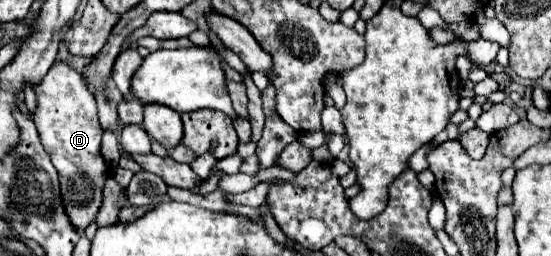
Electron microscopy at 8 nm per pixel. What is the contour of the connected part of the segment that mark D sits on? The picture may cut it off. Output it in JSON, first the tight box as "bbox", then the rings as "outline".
{"bbox":[32,63,112,231],"outline":[[[54,63],[46,77],[34,87],[34,93],[38,105],[32,111],[32,119],[36,123],[40,143],[58,171],[64,211],[68,211],[72,225],[76,225],[78,231],[84,231],[102,207],[102,189],[112,173],[112,167],[100,153],[102,127],[98,123],[96,99],[82,75],[66,63]]]}

